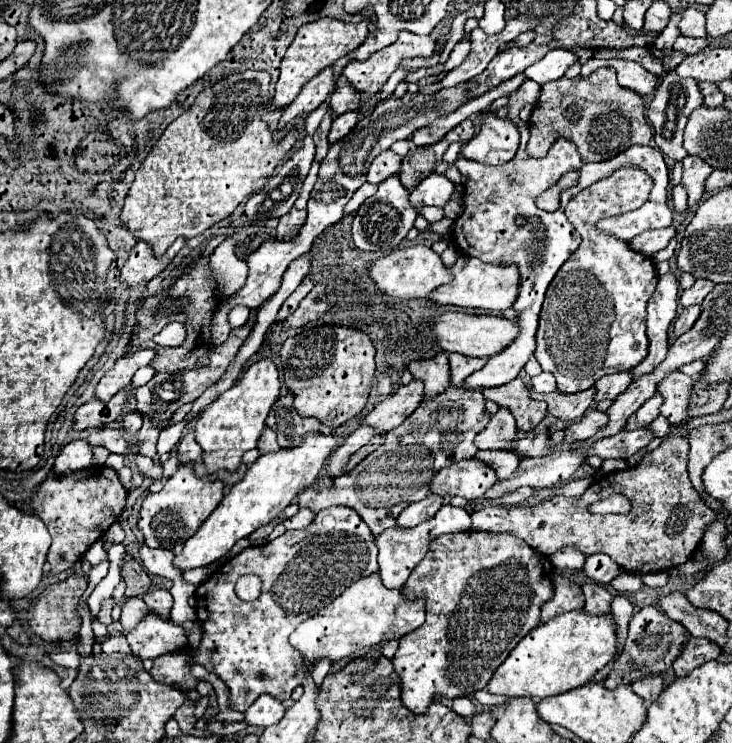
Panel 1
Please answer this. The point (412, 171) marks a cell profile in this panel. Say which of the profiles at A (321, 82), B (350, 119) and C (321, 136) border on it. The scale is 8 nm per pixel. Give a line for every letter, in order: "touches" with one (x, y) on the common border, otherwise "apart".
A: apart
B: apart
C: apart

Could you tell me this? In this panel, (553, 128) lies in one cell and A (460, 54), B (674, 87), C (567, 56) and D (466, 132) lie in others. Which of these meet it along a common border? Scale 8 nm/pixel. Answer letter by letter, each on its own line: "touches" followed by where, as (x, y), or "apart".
A: apart
B: touches (650, 123)
C: touches (552, 80)
D: apart

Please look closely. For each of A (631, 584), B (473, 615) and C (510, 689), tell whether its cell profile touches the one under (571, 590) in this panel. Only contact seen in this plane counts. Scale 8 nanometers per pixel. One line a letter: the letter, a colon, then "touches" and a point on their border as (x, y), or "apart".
A: apart
B: touches (549, 599)
C: touches (561, 614)

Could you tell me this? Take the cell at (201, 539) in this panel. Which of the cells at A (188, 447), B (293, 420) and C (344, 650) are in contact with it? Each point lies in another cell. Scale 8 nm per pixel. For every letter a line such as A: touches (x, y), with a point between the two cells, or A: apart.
A: apart
B: touches (301, 443)
C: apart

